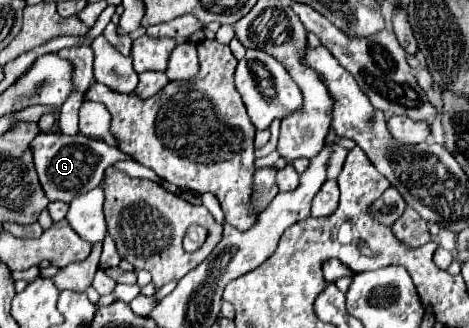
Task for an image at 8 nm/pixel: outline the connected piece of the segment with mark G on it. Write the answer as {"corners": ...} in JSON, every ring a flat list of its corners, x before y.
{"corners":[[41,132,33,140,31,148,33,148,35,168,37,168,41,186,45,188,45,194,49,196,51,202,55,202,55,200,71,202,75,196,93,190,101,182,107,166,115,164,117,160,129,160,131,158,129,154,121,152,119,148,107,146,107,144,97,142,93,138,87,138,83,134,67,136,61,132,49,132,49,134]]}

